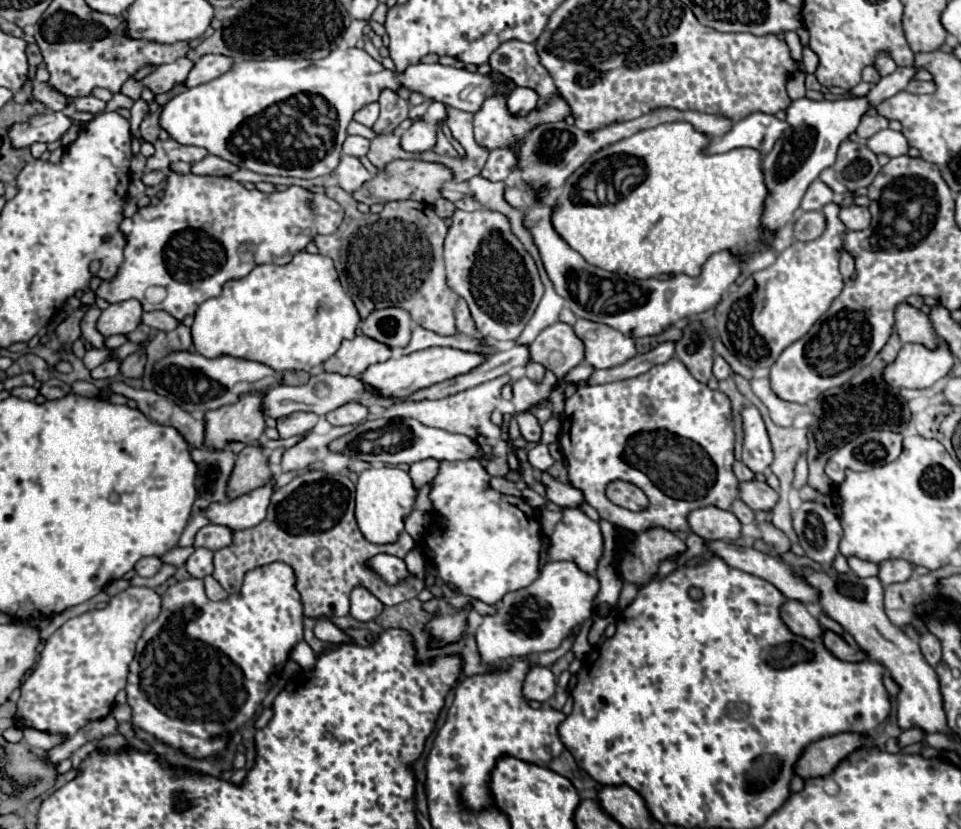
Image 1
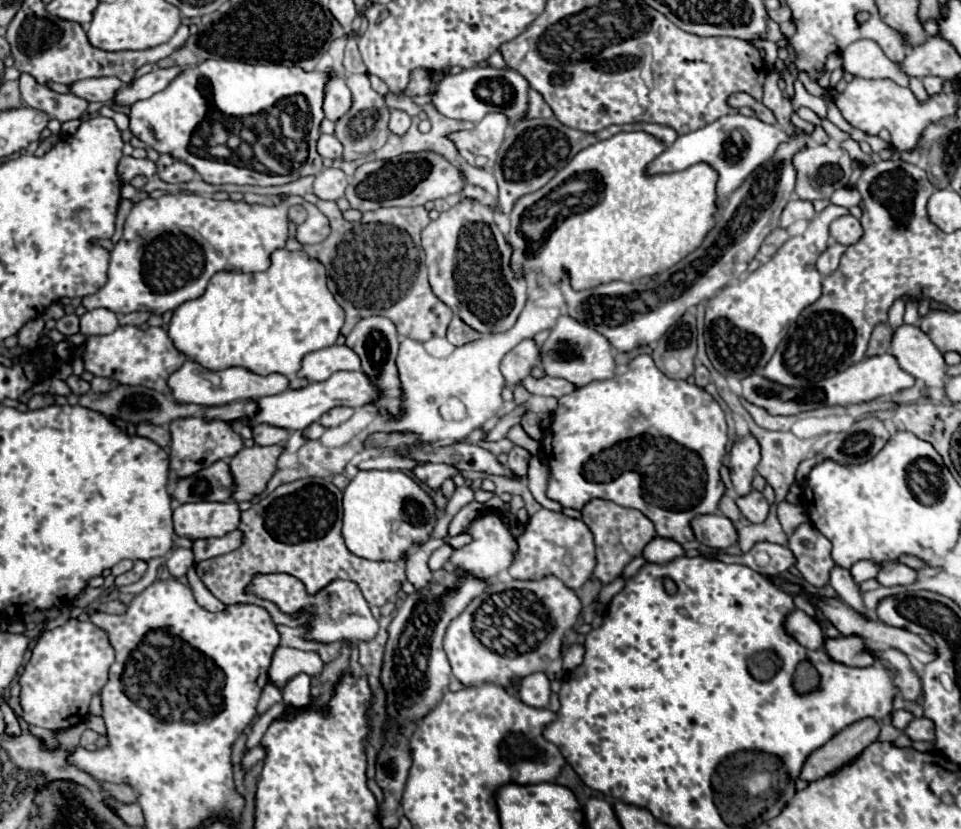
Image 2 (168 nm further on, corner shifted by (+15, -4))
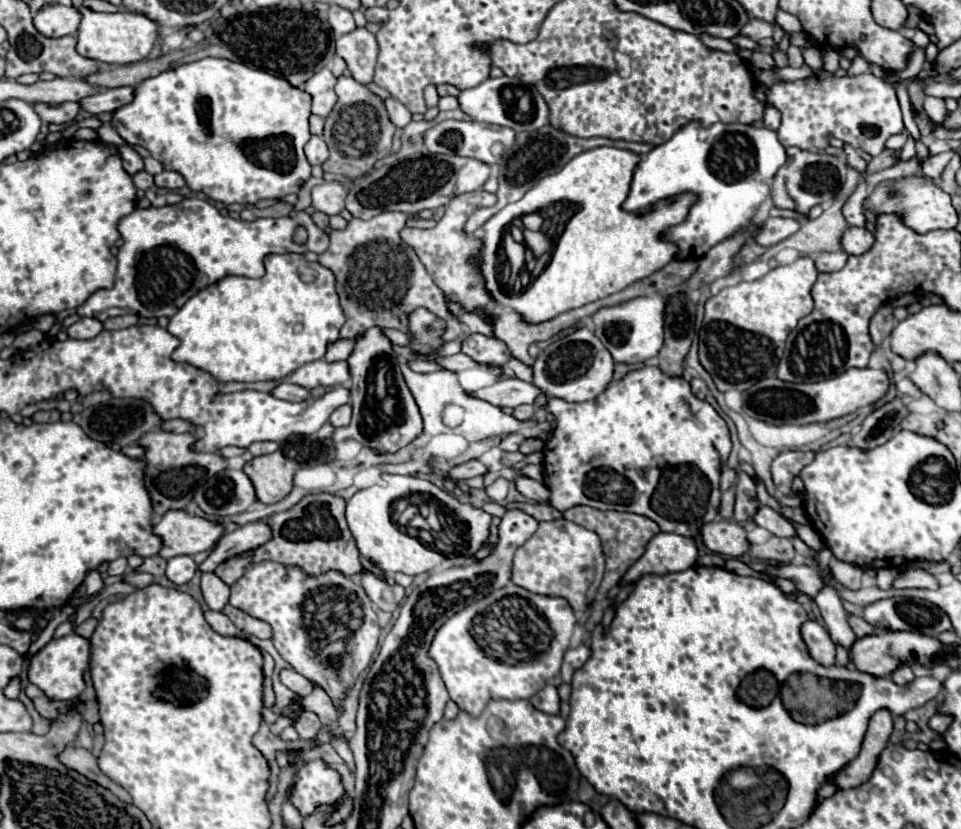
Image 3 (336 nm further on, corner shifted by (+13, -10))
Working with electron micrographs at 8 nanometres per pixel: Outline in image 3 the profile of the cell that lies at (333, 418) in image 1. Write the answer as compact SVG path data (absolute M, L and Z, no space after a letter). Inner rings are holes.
M343 405L343 407L337 407L331 417L329 417L329 423L333 427L345 427L347 423L351 421L351 405Z

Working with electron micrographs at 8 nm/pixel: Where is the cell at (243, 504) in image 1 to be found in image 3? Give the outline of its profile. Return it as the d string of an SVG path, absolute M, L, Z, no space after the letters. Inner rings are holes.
M167 511L153 531L163 539L159 555L171 559L175 555L209 551L223 537L225 527L219 521L197 517L187 511Z

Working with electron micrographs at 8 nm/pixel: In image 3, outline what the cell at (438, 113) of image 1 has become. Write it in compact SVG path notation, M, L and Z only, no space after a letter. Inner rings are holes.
M385 99L385 107L387 107L389 119L393 121L395 127L403 129L411 123L411 111L403 103L399 103L397 99Z

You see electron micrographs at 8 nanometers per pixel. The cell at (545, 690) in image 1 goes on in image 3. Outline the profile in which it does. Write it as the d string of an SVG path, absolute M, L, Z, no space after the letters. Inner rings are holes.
M545 685L541 691L537 691L531 699L531 705L543 713L557 715L559 713L559 695L555 685Z

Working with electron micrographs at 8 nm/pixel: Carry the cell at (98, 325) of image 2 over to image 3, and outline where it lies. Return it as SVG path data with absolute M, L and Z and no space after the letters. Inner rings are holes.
M81 317L77 323L73 323L67 329L67 335L71 339L93 339L95 335L99 335L103 331L103 323L91 317Z

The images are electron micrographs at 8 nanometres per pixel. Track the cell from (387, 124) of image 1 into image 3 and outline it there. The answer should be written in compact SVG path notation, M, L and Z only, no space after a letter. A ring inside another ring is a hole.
M339 77L335 91L339 101L331 115L325 119L323 139L329 145L331 155L323 163L323 171L345 177L359 177L371 171L375 161L391 151L391 141L397 127L391 123L383 99L371 93L365 85L357 83L353 77Z

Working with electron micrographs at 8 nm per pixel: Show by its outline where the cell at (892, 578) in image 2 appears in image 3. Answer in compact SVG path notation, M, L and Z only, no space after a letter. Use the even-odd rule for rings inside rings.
M905 569L895 581L893 587L897 589L935 589L937 587L937 579L933 575L929 575L925 569Z

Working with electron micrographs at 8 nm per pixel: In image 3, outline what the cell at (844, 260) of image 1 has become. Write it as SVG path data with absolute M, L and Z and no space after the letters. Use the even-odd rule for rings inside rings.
M835 251L835 253L825 253L815 259L815 267L819 273L835 273L847 263L847 253L845 251Z

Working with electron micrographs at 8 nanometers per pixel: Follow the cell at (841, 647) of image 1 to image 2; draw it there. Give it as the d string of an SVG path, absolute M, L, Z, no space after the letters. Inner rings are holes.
M859 635L827 639L825 647L833 661L849 665L849 667L869 667L875 663L875 657L869 653L863 637Z

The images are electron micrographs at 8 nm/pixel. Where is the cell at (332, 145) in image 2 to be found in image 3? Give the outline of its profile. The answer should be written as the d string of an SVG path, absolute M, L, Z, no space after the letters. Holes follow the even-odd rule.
M313 135L309 139L309 143L305 145L305 155L307 155L307 159L309 159L311 165L323 165L327 161L327 155L329 155L327 143L321 137Z

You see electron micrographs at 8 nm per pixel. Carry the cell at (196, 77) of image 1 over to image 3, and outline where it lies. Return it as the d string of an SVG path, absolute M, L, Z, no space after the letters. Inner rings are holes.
M115 87L115 89L101 89L93 97L87 97L81 101L81 107L93 115L99 115L103 111L115 111L115 107L123 107L131 103L131 91L133 87Z

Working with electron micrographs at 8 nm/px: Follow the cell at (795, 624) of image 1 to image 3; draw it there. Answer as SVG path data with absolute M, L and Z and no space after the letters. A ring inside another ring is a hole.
M807 619L801 627L801 637L811 653L811 657L821 665L835 663L835 643L829 637L829 631L813 619Z

